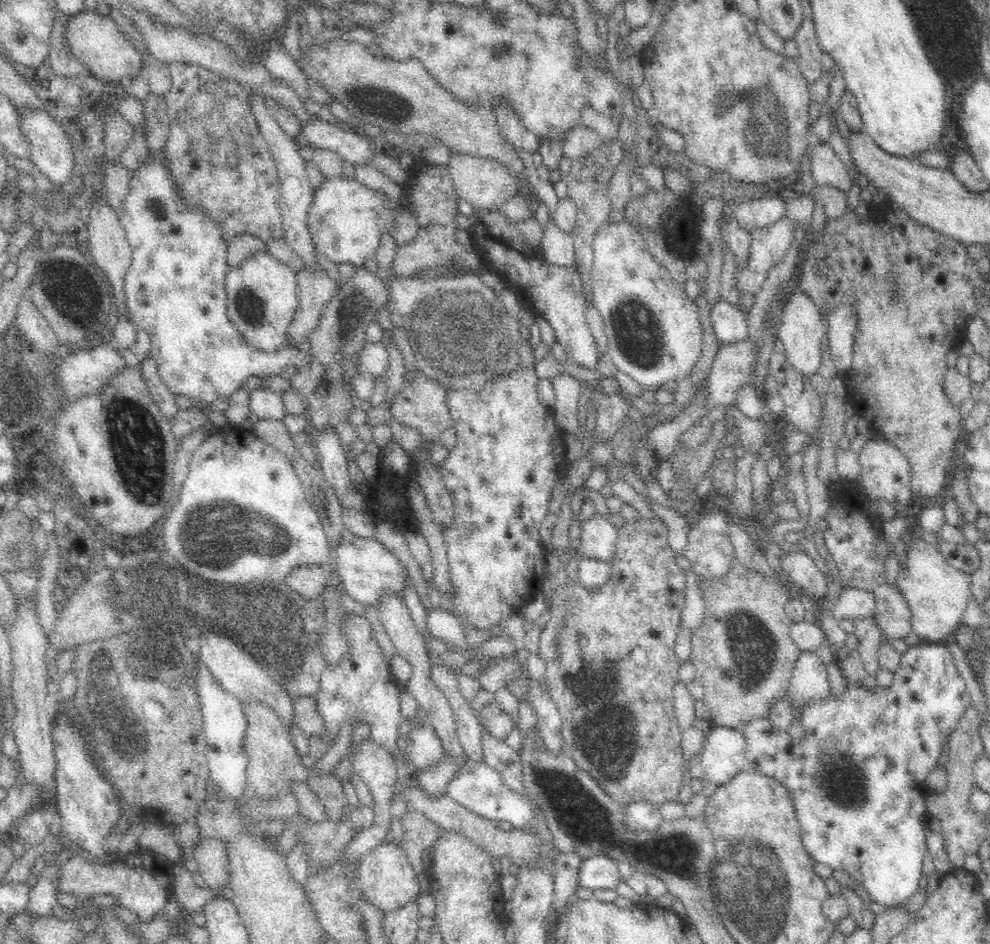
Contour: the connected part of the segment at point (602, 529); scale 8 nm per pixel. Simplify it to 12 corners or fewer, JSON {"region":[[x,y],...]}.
{"region":[[594,514],[574,537],[583,558],[608,561],[617,528]]}

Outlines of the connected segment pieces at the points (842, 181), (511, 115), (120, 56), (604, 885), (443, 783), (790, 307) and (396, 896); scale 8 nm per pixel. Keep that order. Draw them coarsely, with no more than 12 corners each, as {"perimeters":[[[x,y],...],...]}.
{"perimeters":[[[828,140],[817,141],[811,173],[848,193],[851,177]],[[507,96],[491,107],[514,148],[538,152],[542,138],[522,124]],[[83,11],[64,39],[88,75],[117,84],[143,57],[111,15]],[[604,855],[584,859],[577,887],[615,889],[618,864]],[[445,752],[440,762],[416,774],[430,796],[444,795],[459,758]],[[804,291],[779,307],[777,340],[800,374],[819,371],[827,327]],[[398,844],[360,859],[358,881],[384,914],[423,895]]]}

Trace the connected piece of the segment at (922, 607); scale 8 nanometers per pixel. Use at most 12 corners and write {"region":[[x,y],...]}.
{"region":[[907,543],[897,585],[912,632],[943,644],[970,599],[970,575],[937,546]]}

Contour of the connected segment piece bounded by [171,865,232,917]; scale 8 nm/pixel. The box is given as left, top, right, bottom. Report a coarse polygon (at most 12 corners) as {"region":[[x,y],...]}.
{"region":[[176,866],[172,872],[174,897],[180,914],[202,912],[206,902],[232,899],[226,884],[220,891],[196,887],[190,870]]}

